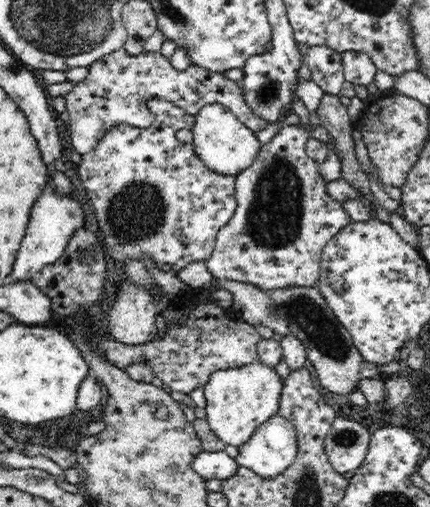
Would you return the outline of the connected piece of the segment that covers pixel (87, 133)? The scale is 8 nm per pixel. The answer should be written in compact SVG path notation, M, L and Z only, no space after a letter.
M121 48L96 60L87 68L87 78L75 83L72 90L64 96L69 114L67 123L71 146L81 156L93 151L105 132L117 124L147 128L153 120L152 112L147 106L147 100L151 99L165 100L193 115L209 104L223 105L252 131L267 128L267 119L255 115L245 103L241 82L233 82L221 73L197 65L179 71L161 52L144 51L133 57Z

